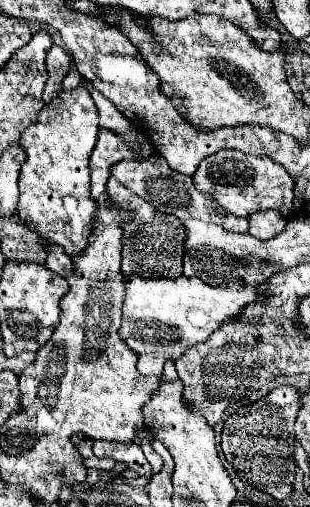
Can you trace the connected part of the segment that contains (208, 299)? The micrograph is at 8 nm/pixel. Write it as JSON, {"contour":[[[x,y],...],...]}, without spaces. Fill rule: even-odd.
{"contour":[[[140,275],[126,279],[126,301],[122,315],[122,339],[140,355],[138,371],[142,375],[162,375],[168,359],[176,361],[188,347],[206,341],[220,325],[238,317],[248,303],[258,301],[264,291],[236,277],[224,285],[208,285],[200,277],[144,279]]]}

